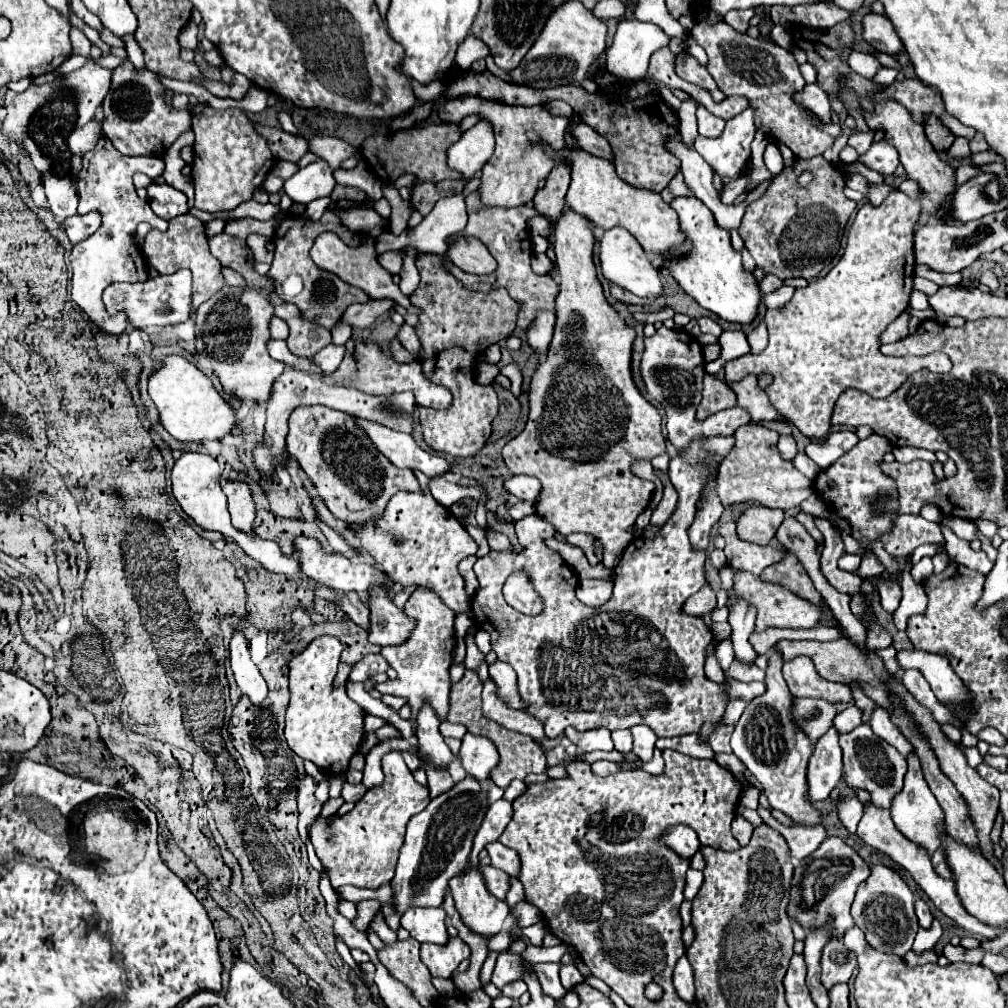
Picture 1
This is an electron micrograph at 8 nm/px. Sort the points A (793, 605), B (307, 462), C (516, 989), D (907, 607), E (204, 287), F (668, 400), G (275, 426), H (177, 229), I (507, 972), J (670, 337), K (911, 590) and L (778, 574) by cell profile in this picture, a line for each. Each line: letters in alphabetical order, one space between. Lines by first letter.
A
B
C
D K
E H
F J
G
I
L

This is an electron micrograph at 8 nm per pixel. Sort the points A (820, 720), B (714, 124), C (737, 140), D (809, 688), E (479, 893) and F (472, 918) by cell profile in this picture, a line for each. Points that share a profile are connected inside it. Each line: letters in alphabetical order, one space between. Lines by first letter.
A
B
C
D
E F

